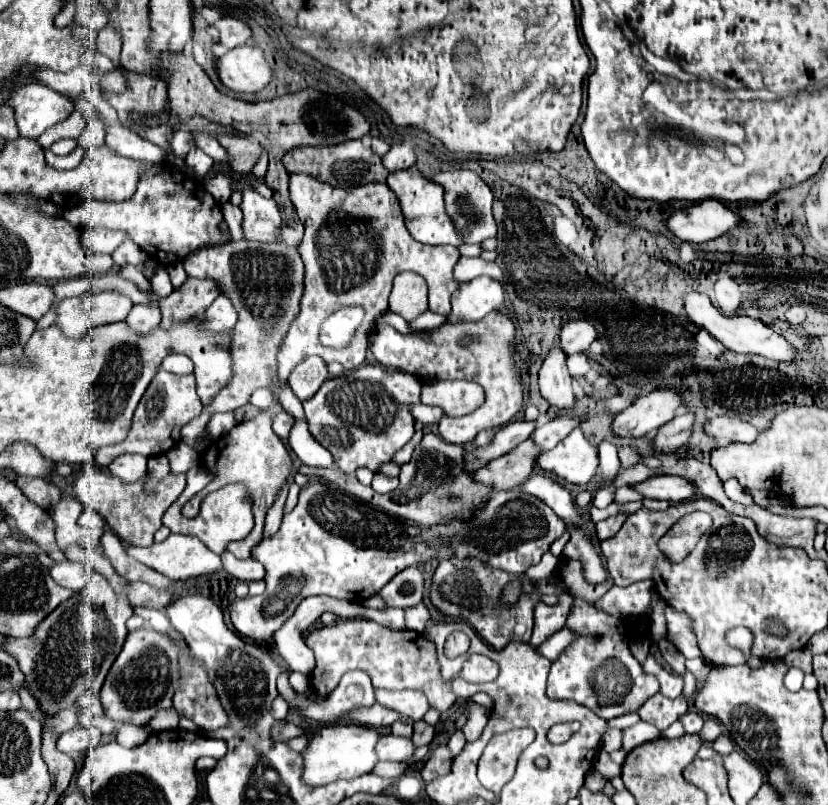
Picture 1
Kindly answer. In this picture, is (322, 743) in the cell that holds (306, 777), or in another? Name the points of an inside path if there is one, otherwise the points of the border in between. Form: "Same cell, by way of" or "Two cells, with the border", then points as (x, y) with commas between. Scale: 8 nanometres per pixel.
Same cell, by way of (316, 761)

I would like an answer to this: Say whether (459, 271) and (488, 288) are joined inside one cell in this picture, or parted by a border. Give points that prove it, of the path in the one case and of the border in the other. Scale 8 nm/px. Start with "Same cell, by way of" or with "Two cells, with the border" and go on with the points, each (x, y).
Two cells, with the border (460, 284), (472, 281), (473, 279), (475, 279), (475, 277), (480, 276), (491, 276), (493, 279), (500, 280)

